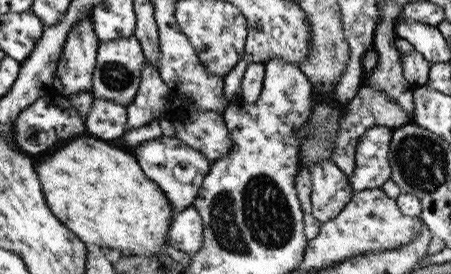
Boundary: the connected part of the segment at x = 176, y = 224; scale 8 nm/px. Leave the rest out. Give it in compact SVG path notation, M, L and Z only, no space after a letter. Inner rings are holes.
M194 205L173 214L170 226L170 245L191 257L202 249L205 242L202 214Z

